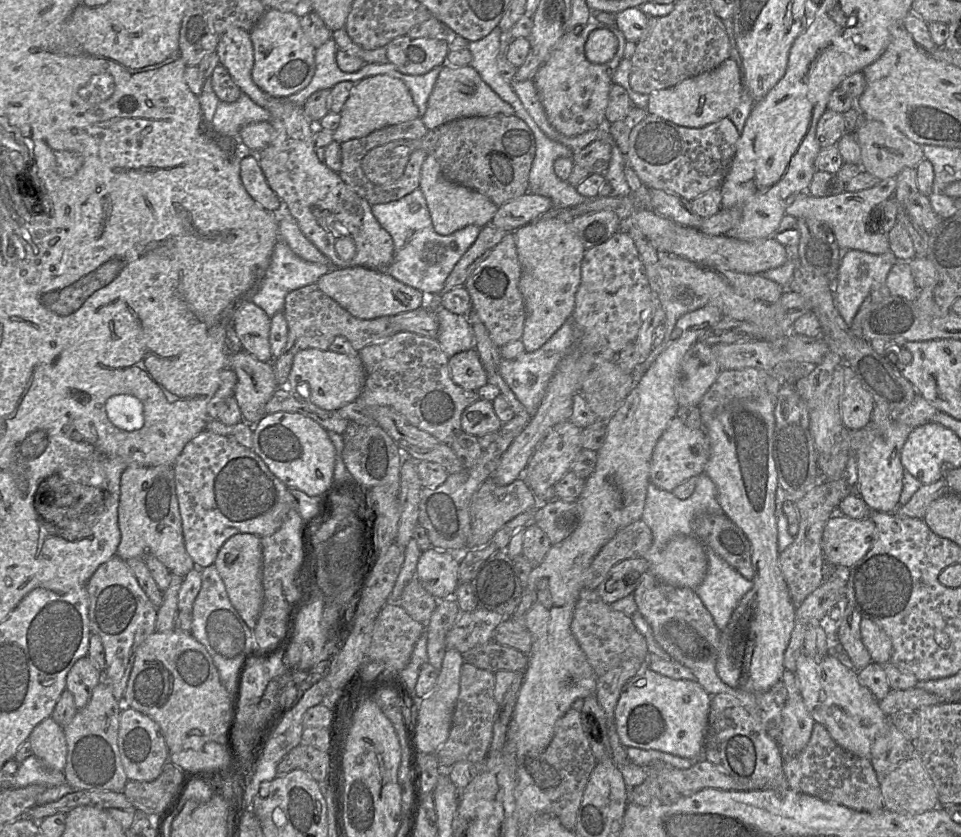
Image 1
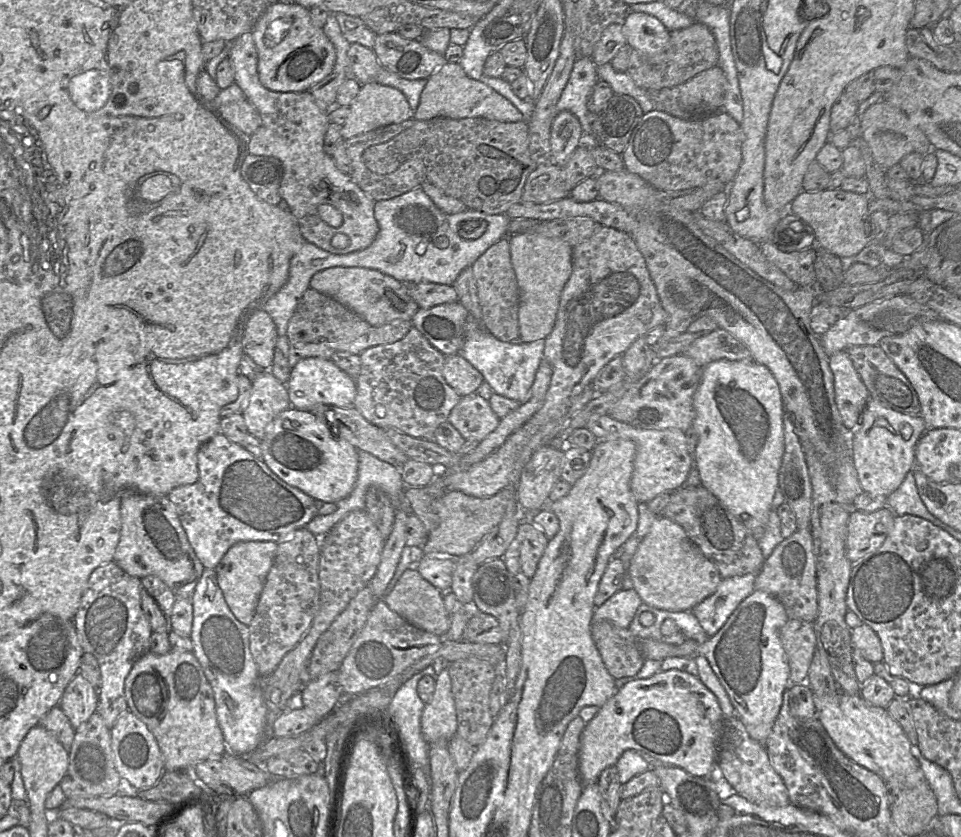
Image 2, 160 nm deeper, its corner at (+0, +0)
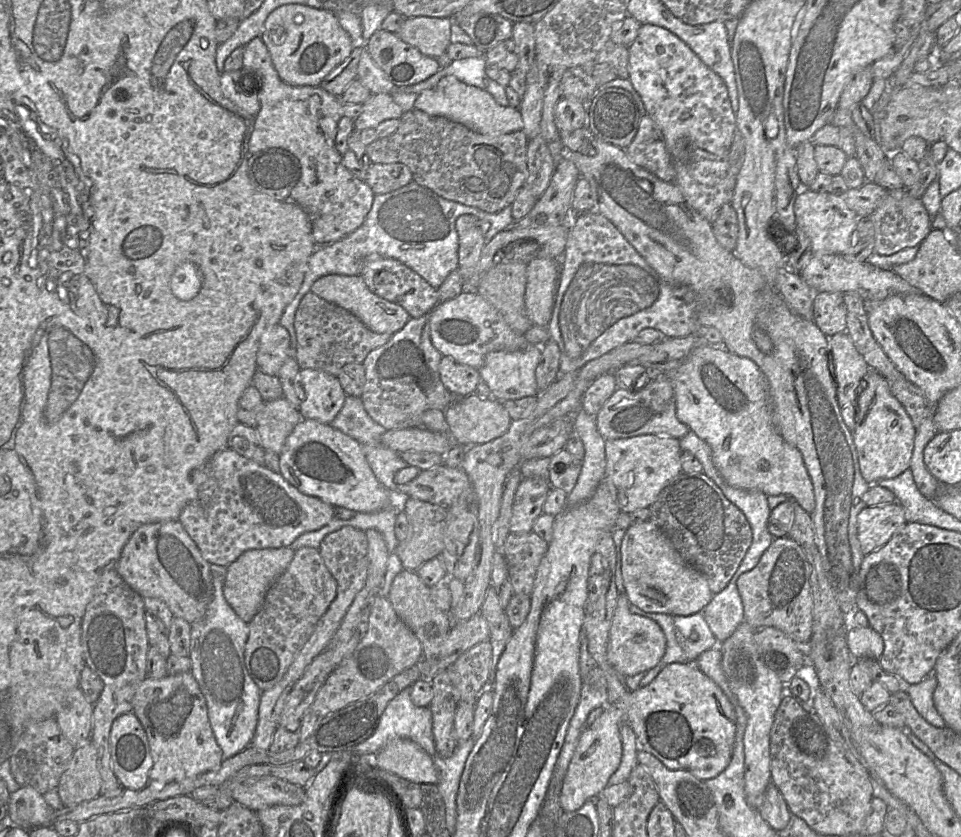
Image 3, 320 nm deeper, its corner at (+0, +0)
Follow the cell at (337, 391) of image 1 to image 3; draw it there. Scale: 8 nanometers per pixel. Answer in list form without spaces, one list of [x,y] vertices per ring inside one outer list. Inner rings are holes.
[[[300,369],[304,399],[299,406],[303,419],[331,423],[343,407],[346,393],[338,378],[314,369]]]

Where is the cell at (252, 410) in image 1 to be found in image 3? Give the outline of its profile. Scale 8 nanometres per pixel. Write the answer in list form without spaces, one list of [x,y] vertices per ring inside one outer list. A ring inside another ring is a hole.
[[[284,397],[265,402],[255,427],[262,447],[280,454],[286,439],[301,419],[299,409],[294,408]]]

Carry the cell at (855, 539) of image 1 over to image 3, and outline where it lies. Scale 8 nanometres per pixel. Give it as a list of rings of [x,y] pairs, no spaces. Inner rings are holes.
[[[895,502],[865,507],[857,516],[858,540],[864,556],[884,546],[906,523],[902,506]]]

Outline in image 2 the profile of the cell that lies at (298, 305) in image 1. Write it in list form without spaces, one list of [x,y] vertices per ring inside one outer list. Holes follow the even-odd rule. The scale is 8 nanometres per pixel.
[[[308,288],[299,300],[287,327],[289,365],[293,368],[305,358],[331,359],[339,351],[360,355],[370,347],[399,341],[411,327],[411,321],[372,326],[332,297]]]

